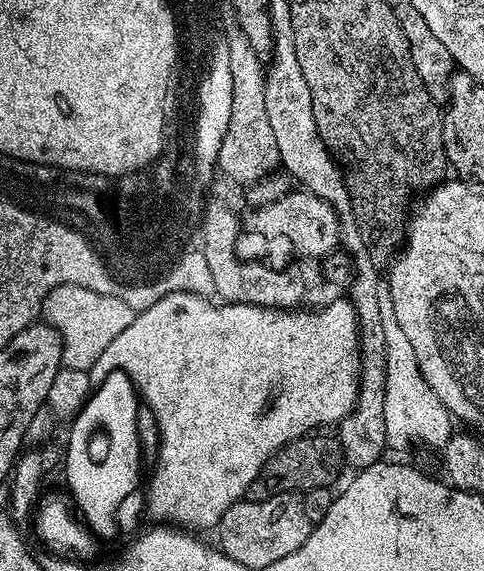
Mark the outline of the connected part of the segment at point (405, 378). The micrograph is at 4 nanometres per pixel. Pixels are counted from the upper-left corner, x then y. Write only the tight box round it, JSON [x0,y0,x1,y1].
[377,285,453,449]

